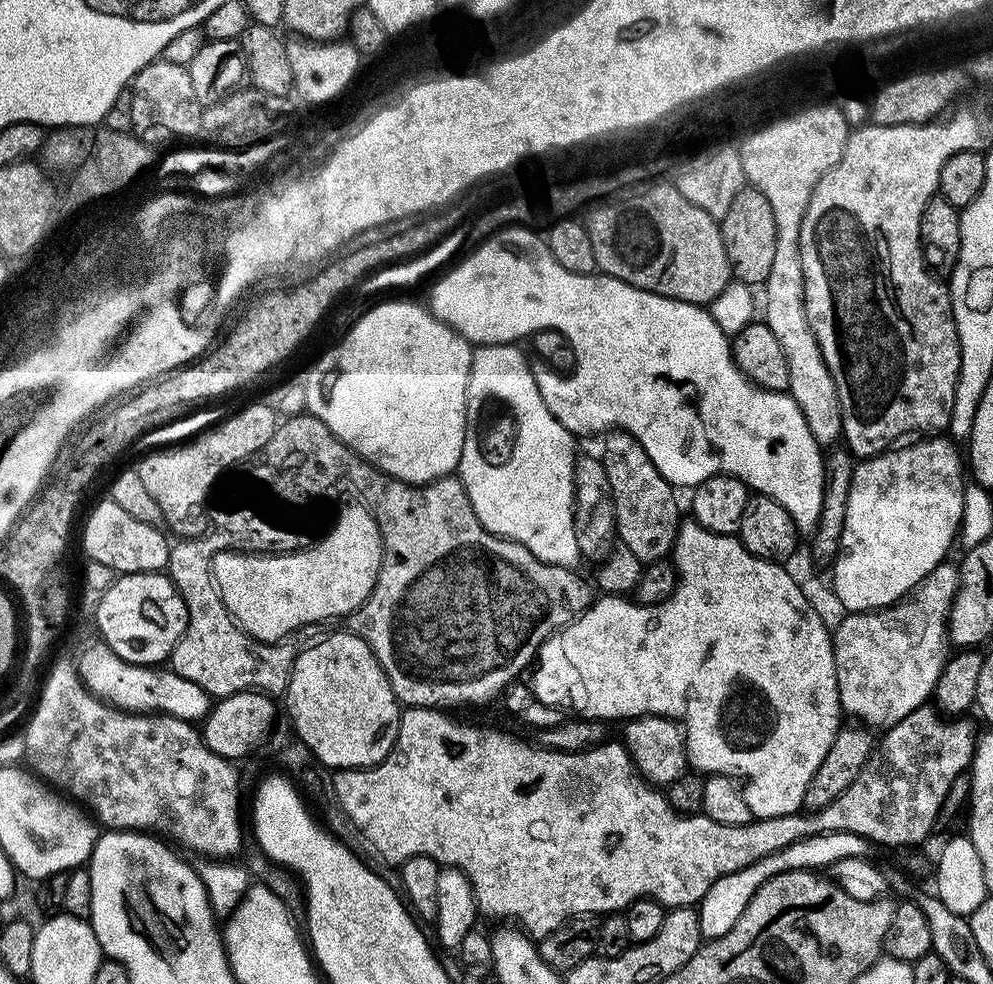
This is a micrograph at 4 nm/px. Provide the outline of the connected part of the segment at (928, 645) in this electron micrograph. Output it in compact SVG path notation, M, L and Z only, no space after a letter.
M945 562L939 564L923 584L899 604L874 612L853 612L843 617L845 620L832 632L832 648L836 651L840 706L847 715L849 712L850 715L857 716L860 719L857 721L868 726L891 726L906 718L906 714L929 703L930 697L935 693L939 676L950 657L948 615L960 585L959 567L955 563Z

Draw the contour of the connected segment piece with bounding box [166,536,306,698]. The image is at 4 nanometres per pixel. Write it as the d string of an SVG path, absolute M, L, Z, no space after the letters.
M187 537L176 543L168 549L166 574L186 606L188 621L182 638L172 651L171 671L186 678L186 682L194 682L194 686L202 686L210 698L250 691L269 694L287 692L292 664L306 644L305 633L294 632L273 644L251 636L236 623L226 602L222 602L216 575L212 573L212 562L217 550L210 538Z

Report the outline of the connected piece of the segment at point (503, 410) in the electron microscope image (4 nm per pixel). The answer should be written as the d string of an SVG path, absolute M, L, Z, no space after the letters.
M515 343L510 344L481 344L473 351L470 378L467 382L467 436L464 439L462 458L459 460L457 475L463 482L467 497L474 507L475 516L482 522L484 528L490 530L496 536L506 537L520 545L525 545L528 550L543 564L557 564L563 568L572 568L582 560L578 548L578 540L575 538L575 470L578 461L576 454L577 437L554 418L550 410L546 410L546 402L542 402L542 396L538 393L536 374L533 365L528 365L524 352Z

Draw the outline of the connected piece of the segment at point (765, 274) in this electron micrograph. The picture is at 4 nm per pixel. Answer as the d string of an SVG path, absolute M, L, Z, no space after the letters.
M746 186L734 197L734 202L730 202L730 210L726 210L719 225L733 277L749 286L767 285L776 253L778 226L774 222L774 210L770 210L770 202L766 202L766 194Z

